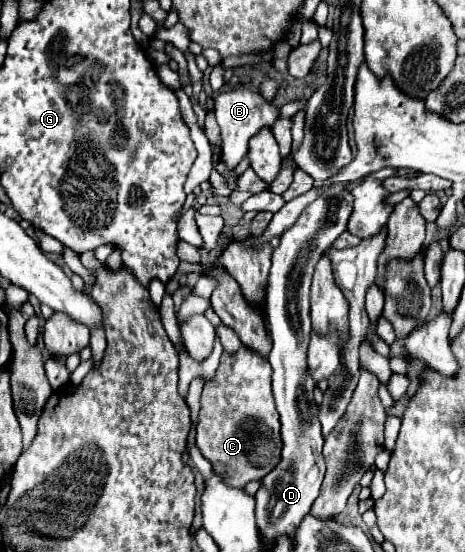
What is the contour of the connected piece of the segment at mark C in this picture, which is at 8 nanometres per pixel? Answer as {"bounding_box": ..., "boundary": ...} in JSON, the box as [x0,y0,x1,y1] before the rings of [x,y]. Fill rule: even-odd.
{"bounding_box":[196,348,280,488],"boundary":[[[240,348],[236,354],[222,354],[218,372],[202,390],[200,424],[196,444],[200,454],[224,476],[224,484],[244,488],[250,480],[262,480],[280,462],[280,424],[272,398],[272,368],[268,360]]]}

